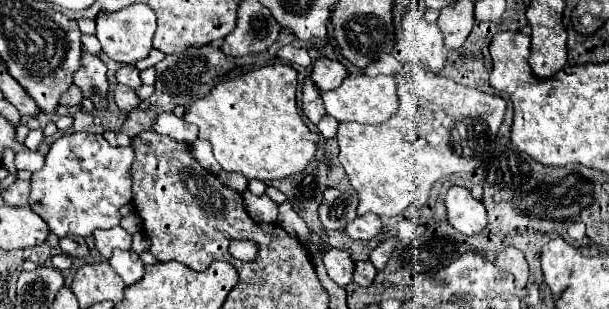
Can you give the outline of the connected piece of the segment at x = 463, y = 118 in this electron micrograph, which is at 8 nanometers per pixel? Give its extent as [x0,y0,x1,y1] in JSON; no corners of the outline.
[338,64,504,216]

